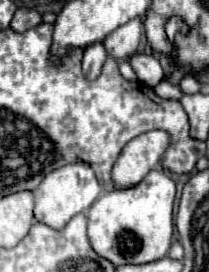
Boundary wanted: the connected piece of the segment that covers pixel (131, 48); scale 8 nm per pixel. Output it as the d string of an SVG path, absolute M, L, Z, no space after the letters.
M134 18L128 24L116 28L104 40L104 48L106 48L106 52L108 52L110 58L122 62L122 60L128 60L130 56L136 54L140 38L142 38L142 20Z

